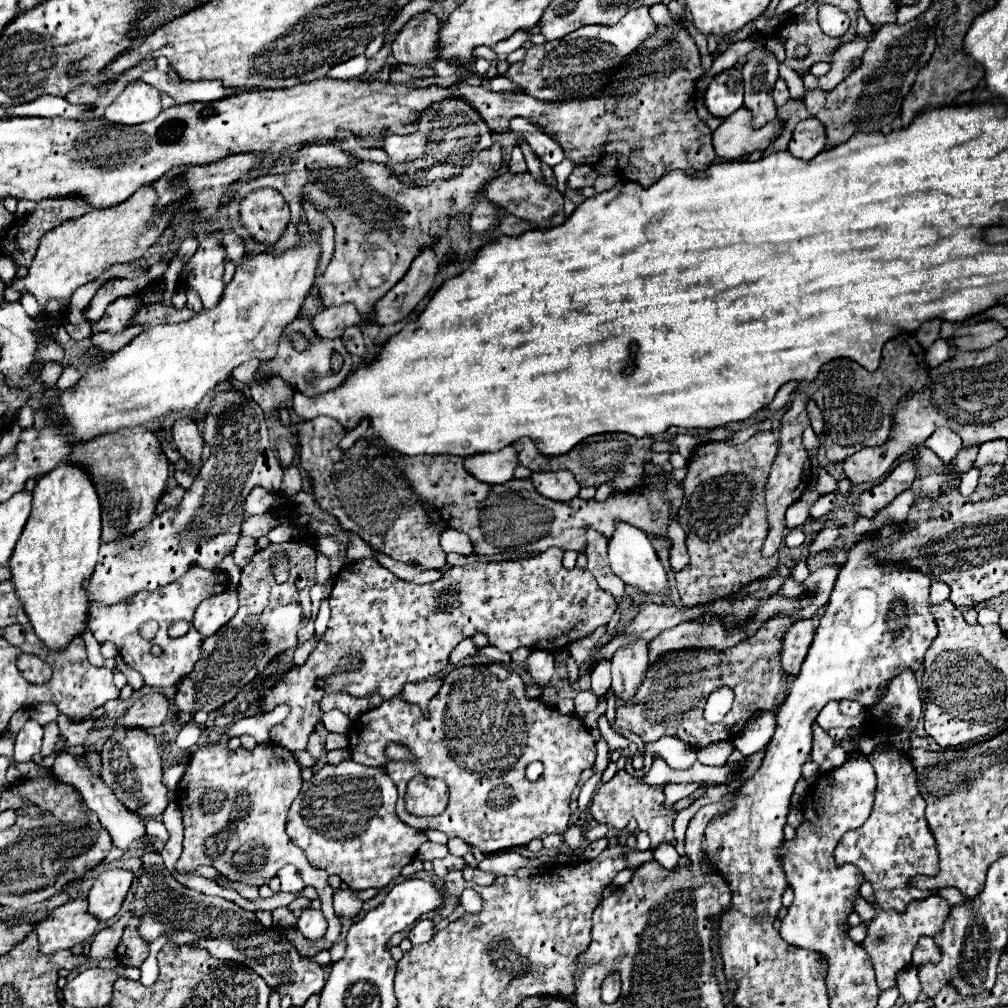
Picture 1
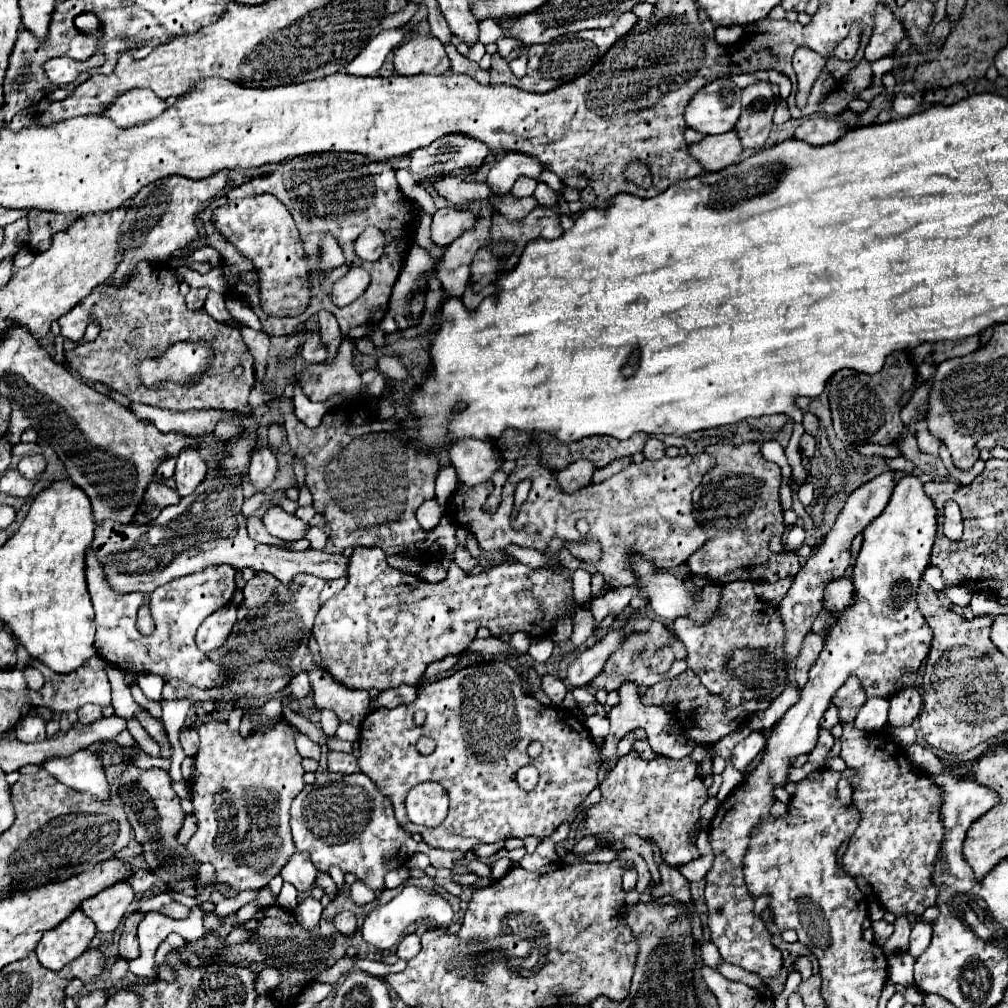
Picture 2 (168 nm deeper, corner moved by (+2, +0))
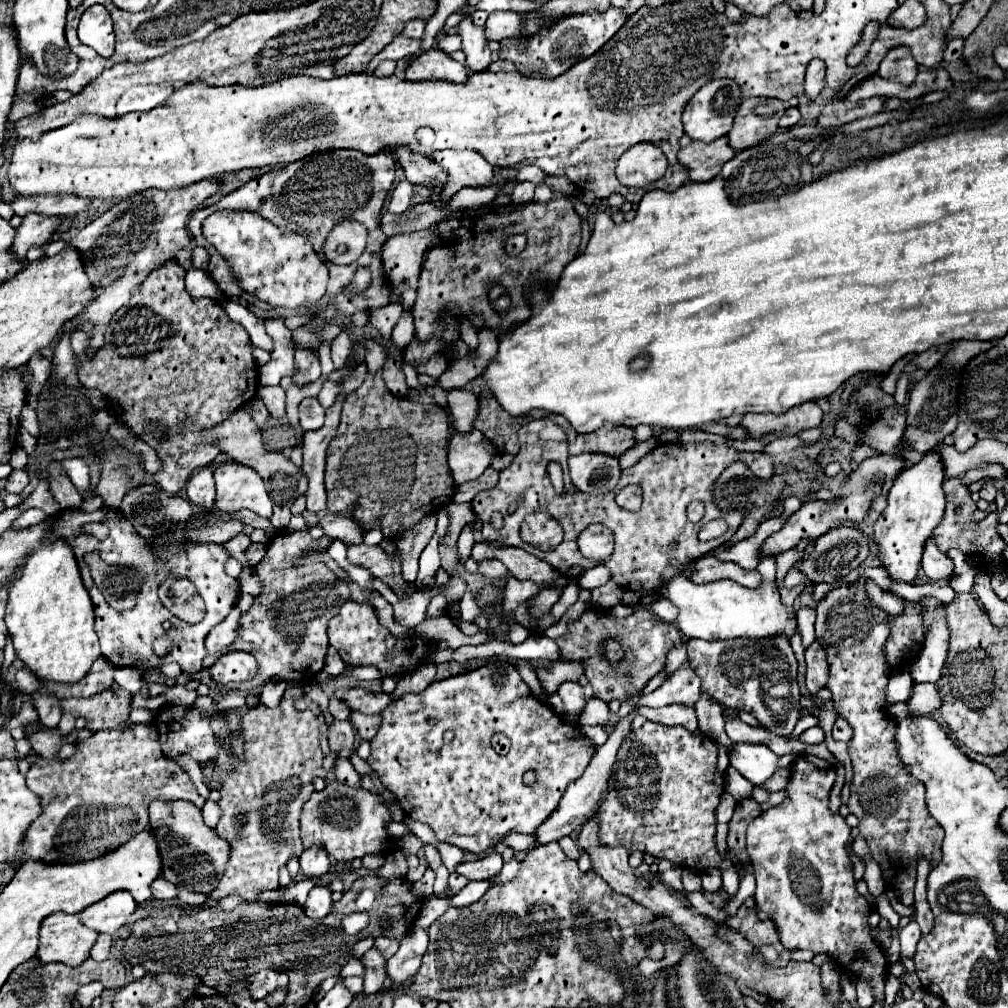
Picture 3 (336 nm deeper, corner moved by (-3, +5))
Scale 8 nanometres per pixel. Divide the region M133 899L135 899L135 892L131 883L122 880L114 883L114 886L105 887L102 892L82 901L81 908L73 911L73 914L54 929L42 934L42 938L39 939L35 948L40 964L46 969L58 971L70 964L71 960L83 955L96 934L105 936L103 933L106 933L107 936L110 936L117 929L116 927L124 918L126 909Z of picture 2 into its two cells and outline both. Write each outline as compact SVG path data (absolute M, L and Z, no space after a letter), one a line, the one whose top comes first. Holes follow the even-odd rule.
M122 880L82 901L81 910L94 921L99 935L105 936L103 933L106 933L110 936L124 918L126 909L133 899L135 899L135 892L131 883Z
M81 908L76 909L57 927L42 934L35 948L38 961L46 969L58 971L83 955L96 934L99 932L94 921Z

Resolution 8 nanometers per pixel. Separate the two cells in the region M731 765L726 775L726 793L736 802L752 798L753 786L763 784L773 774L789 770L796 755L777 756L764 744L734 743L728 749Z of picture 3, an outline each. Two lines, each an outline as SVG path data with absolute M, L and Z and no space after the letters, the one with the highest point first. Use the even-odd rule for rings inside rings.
M734 743L728 749L732 769L754 786L763 784L773 774L789 770L796 755L777 756L764 744Z
M731 765L728 766L725 775L725 791L726 793L731 794L736 802L752 798L751 793L753 792L754 785L747 781L747 779L743 778L737 770L732 769Z

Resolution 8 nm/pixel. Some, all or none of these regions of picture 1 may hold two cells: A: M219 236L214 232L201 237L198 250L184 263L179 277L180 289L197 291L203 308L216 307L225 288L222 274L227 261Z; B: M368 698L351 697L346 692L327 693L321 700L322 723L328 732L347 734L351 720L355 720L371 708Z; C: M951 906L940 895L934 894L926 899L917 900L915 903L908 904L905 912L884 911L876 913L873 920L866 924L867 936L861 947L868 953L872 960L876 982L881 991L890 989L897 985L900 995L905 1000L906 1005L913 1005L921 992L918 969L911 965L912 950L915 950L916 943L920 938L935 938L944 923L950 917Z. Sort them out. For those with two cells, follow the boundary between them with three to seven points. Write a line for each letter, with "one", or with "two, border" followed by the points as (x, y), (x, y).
A: one
B: two, border (323, 712), (330, 709), (339, 709), (351, 719)
C: two, border (911, 965), (906, 965), (898, 972), (897, 984)

